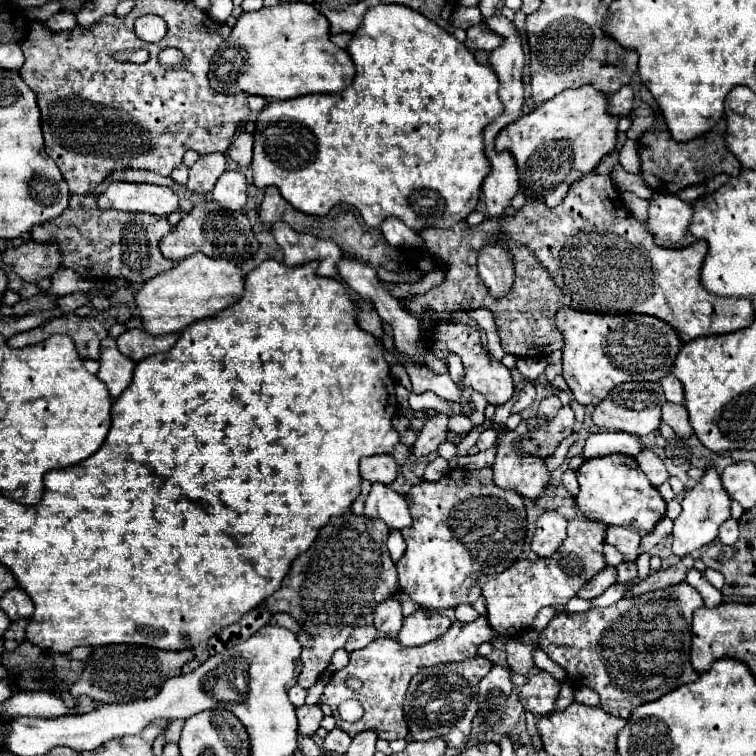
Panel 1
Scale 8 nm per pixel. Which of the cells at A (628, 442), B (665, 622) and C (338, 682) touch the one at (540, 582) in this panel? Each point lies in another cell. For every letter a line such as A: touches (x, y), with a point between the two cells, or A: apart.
A: apart
B: touches (521, 633)
C: touches (490, 626)

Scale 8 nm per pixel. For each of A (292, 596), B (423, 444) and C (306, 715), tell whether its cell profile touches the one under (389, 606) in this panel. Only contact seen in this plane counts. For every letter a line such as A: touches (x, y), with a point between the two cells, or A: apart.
A: touches (377, 605)
B: apart
C: apart

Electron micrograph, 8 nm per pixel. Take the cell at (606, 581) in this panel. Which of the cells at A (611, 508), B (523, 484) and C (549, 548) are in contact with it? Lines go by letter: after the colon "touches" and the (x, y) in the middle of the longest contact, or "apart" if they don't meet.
A: apart
B: apart
C: apart

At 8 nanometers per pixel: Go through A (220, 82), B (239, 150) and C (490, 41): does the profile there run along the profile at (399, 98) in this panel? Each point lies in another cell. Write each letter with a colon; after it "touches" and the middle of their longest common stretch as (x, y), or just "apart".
A: touches (325, 92)
B: touches (252, 150)
C: touches (468, 48)

